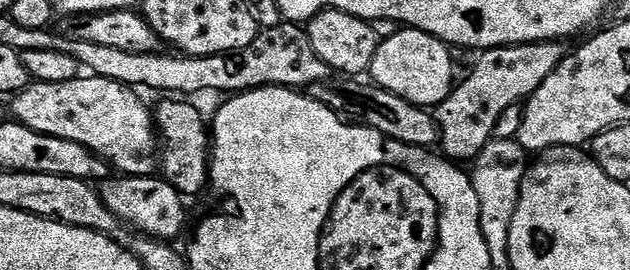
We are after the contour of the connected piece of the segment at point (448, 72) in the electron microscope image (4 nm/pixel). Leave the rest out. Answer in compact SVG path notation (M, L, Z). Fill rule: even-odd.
M398 28L395 34L381 39L376 48L368 74L374 77L373 85L380 90L400 96L417 106L436 108L450 95L456 85L454 58L451 47L428 32L413 28Z

